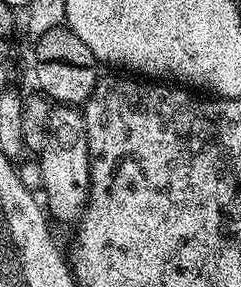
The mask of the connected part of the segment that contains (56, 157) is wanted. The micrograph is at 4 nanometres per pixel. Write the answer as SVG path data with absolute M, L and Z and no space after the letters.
M73 106L49 109L49 136L46 148L39 155L41 166L40 191L45 191L43 204L54 221L69 224L80 221L89 200L89 143L84 115Z

